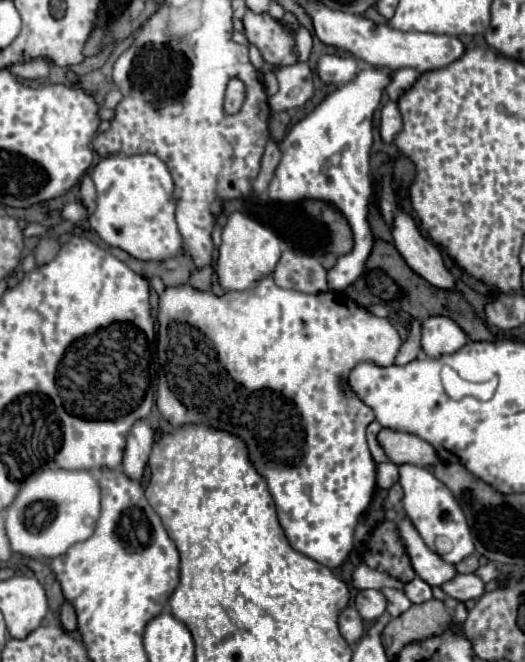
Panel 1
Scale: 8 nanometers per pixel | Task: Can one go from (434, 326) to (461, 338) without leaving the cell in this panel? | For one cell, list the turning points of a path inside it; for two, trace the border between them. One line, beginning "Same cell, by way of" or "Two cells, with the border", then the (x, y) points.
Same cell, by way of (439, 320), (446, 325)

